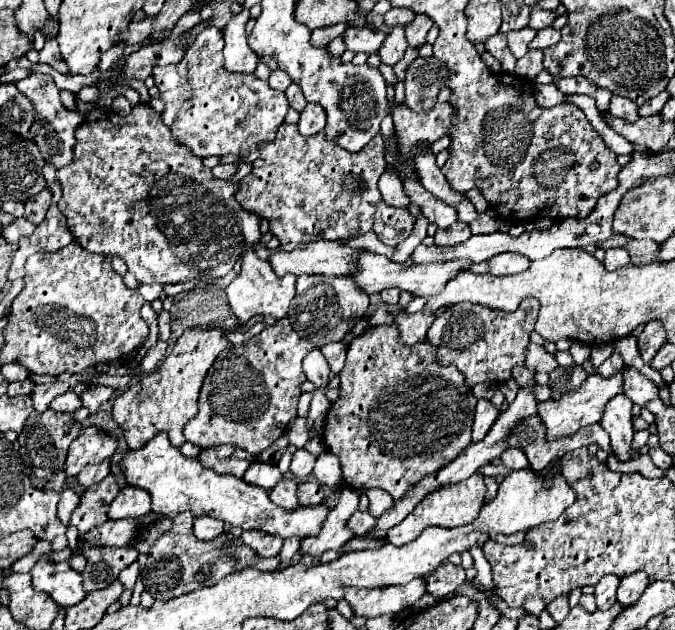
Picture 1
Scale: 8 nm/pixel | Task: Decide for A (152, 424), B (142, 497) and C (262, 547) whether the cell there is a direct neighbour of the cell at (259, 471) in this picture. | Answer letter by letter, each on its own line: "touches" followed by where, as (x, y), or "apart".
A: apart
B: apart
C: apart

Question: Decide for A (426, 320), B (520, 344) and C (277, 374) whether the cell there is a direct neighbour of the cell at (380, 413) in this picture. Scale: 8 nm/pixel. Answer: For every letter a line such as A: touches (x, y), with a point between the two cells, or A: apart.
A: touches (401, 338)
B: touches (448, 365)
C: apart

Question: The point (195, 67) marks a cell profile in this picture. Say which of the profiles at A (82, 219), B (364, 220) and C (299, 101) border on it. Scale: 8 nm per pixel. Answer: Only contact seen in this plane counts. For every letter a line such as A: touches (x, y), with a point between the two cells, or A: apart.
A: touches (178, 139)
B: touches (271, 141)
C: touches (287, 100)

